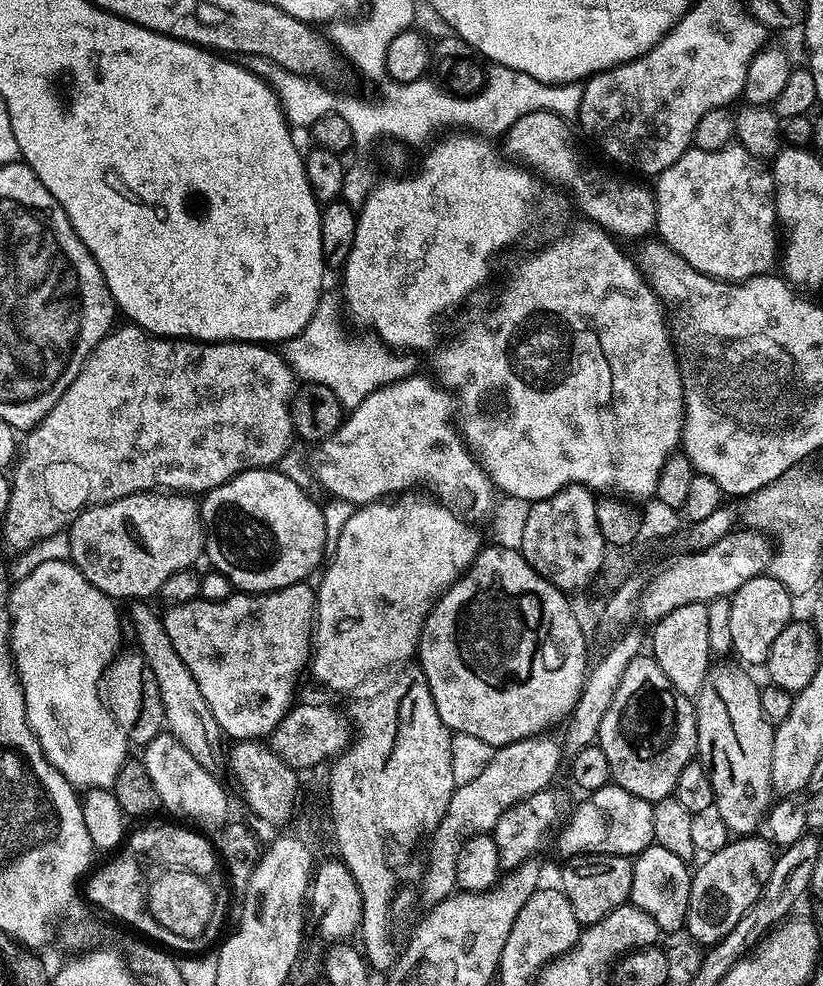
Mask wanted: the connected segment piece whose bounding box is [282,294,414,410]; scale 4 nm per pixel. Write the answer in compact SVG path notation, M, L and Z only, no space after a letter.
M325 294L321 296L308 325L293 340L283 341L282 355L299 379L301 376L312 383L309 385L329 388L336 403L351 410L372 392L404 380L414 372L411 362L404 357L407 355L390 348L378 335L369 335L351 336L340 321L339 302L331 294Z

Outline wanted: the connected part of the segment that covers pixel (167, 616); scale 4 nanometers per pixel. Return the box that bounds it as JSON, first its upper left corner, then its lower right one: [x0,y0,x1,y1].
[162,582,316,742]

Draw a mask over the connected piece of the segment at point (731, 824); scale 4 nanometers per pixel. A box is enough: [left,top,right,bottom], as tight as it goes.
[694,663,774,834]

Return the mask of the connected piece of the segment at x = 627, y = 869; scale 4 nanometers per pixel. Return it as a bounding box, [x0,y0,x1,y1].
[558,852,634,926]

